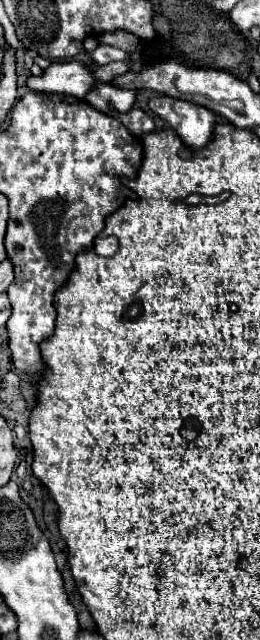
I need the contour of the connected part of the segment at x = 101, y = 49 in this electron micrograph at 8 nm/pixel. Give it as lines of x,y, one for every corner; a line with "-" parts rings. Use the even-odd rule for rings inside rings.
99,45
91,53
91,57
97,65
107,65
107,63
113,63
113,61
125,61
125,57
129,57
129,55
123,49
117,49
117,47
111,47
111,45

